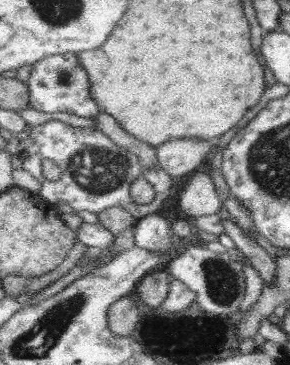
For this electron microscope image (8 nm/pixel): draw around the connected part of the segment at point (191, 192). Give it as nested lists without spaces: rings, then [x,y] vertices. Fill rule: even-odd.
[[[197,171],[179,193],[178,205],[182,217],[201,217],[218,214],[224,209],[210,175],[205,171]]]

